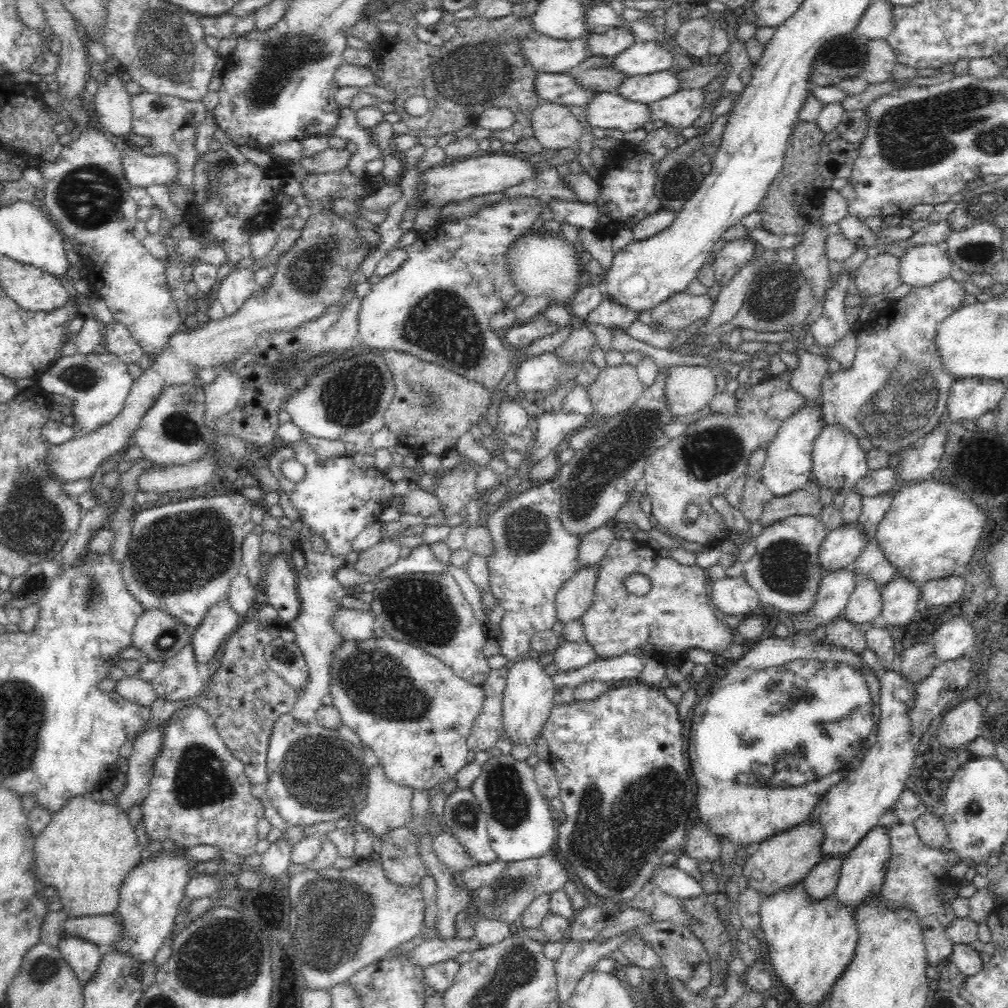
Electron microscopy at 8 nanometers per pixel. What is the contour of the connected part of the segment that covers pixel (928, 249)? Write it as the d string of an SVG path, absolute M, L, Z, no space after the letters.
M908 245L900 256L900 279L910 287L924 288L951 277L952 263L942 245Z

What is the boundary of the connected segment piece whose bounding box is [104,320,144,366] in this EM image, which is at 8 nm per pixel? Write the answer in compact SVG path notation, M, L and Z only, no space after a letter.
M112 321L104 328L106 331L106 348L115 354L127 366L132 362L139 362L144 356L144 349L133 337L131 330L125 324Z

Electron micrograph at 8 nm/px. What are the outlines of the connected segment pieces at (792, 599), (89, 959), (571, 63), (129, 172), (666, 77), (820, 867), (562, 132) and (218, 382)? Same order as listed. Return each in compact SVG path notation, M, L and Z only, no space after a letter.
M792 515L776 520L774 524L764 526L756 536L756 554L743 563L743 571L748 584L758 593L759 602L764 606L772 606L780 611L788 612L793 618L804 617L816 600L816 593L824 574L819 563L819 550L829 530L818 516Z
M61 934L57 947L78 980L83 985L86 984L100 964L103 956L101 947L81 936L61 936Z
M536 30L521 41L528 64L537 72L562 74L584 62L591 54L587 47L587 35L576 40L558 40Z
M125 143L121 146L121 154L124 175L131 186L168 186L178 180L178 160L170 155L156 152L143 154L140 148Z
M677 69L652 72L652 74L636 74L624 79L624 82L617 88L617 93L637 100L644 104L650 104L680 90L680 79Z
M830 854L806 874L803 885L806 892L816 900L822 900L830 894L835 894L835 888L840 878L843 859L839 854Z
M542 100L533 110L533 136L542 147L564 150L578 144L581 138L581 123L570 110L570 106Z
M225 365L215 368L215 379L203 387L206 408L204 422L211 432L216 432L217 418L230 412L243 395L243 380L237 372L232 372Z

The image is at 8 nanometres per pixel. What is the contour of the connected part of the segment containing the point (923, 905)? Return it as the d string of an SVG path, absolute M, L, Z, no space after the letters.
M907 786L900 798L894 803L896 822L890 826L891 855L884 874L884 882L879 894L890 907L910 907L921 922L926 949L927 964L945 964L953 951L952 941L948 938L948 925L957 917L952 909L952 900L943 898L943 890L952 885L958 886L963 880L950 875L948 848L927 846L917 833L915 822L918 816L927 812L927 806L920 797Z

